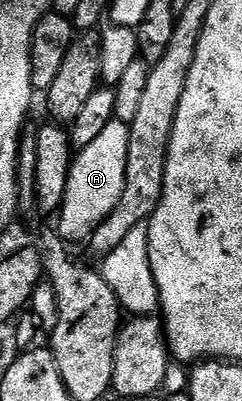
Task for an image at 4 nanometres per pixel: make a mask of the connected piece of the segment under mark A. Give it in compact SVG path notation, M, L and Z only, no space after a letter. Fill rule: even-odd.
M112 119L90 146L79 151L68 175L66 194L58 214L57 235L65 243L83 243L93 230L109 216L125 189L126 155L129 150L129 128Z

